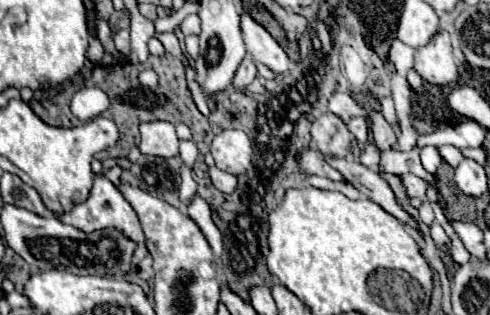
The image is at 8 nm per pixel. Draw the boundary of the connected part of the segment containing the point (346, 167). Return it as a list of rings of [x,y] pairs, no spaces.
[[[325,157],[325,159],[327,159],[327,163],[331,167],[335,167],[345,177],[345,181],[349,181],[351,185],[355,185],[365,197],[369,197],[371,201],[375,201],[377,205],[381,205],[387,213],[391,213],[401,223],[409,225],[413,231],[419,233],[417,221],[401,207],[401,203],[397,201],[397,197],[391,191],[389,183],[379,173],[363,167],[359,161],[353,161],[349,157],[345,161],[337,161],[337,157]]]

